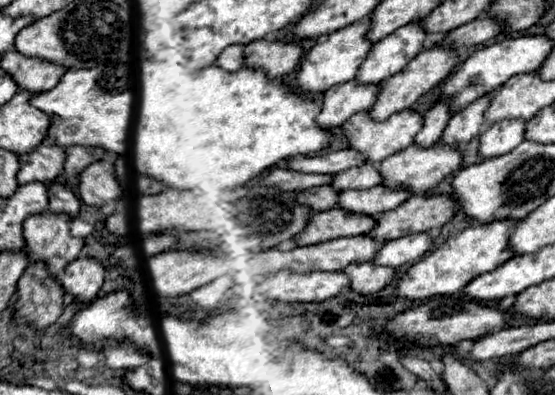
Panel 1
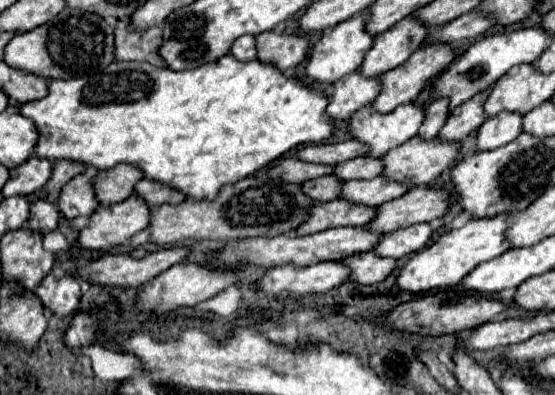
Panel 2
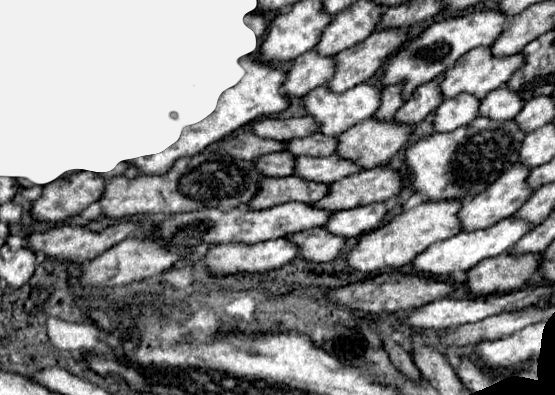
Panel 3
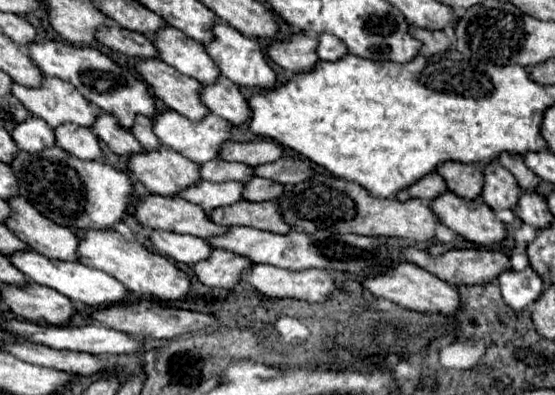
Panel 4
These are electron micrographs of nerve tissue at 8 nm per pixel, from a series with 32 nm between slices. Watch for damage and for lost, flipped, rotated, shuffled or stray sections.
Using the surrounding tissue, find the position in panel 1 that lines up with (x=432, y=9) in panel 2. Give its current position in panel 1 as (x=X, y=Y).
(x=427, y=19)

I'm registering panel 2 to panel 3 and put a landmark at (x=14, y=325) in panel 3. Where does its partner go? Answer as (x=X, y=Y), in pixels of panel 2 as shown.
(x=60, y=357)

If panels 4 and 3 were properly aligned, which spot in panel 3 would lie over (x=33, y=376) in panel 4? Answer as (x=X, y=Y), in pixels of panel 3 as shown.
(x=501, y=349)

